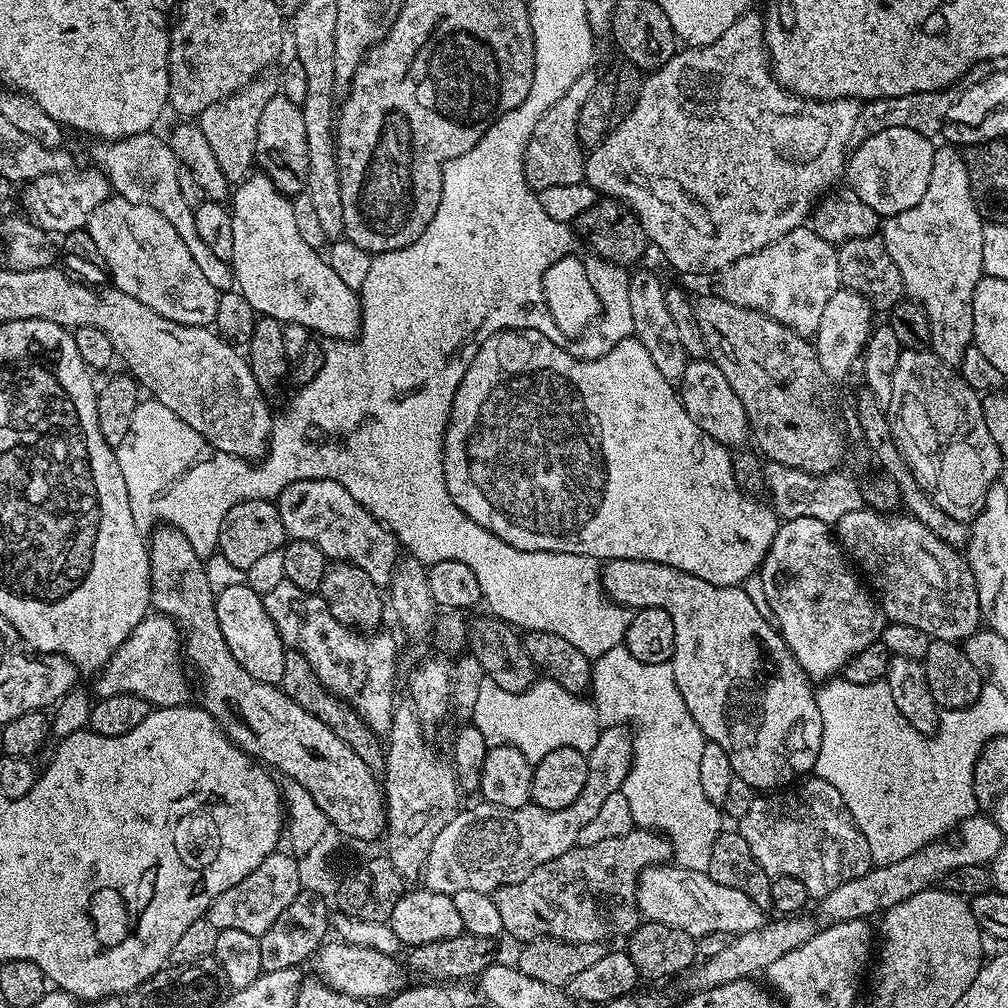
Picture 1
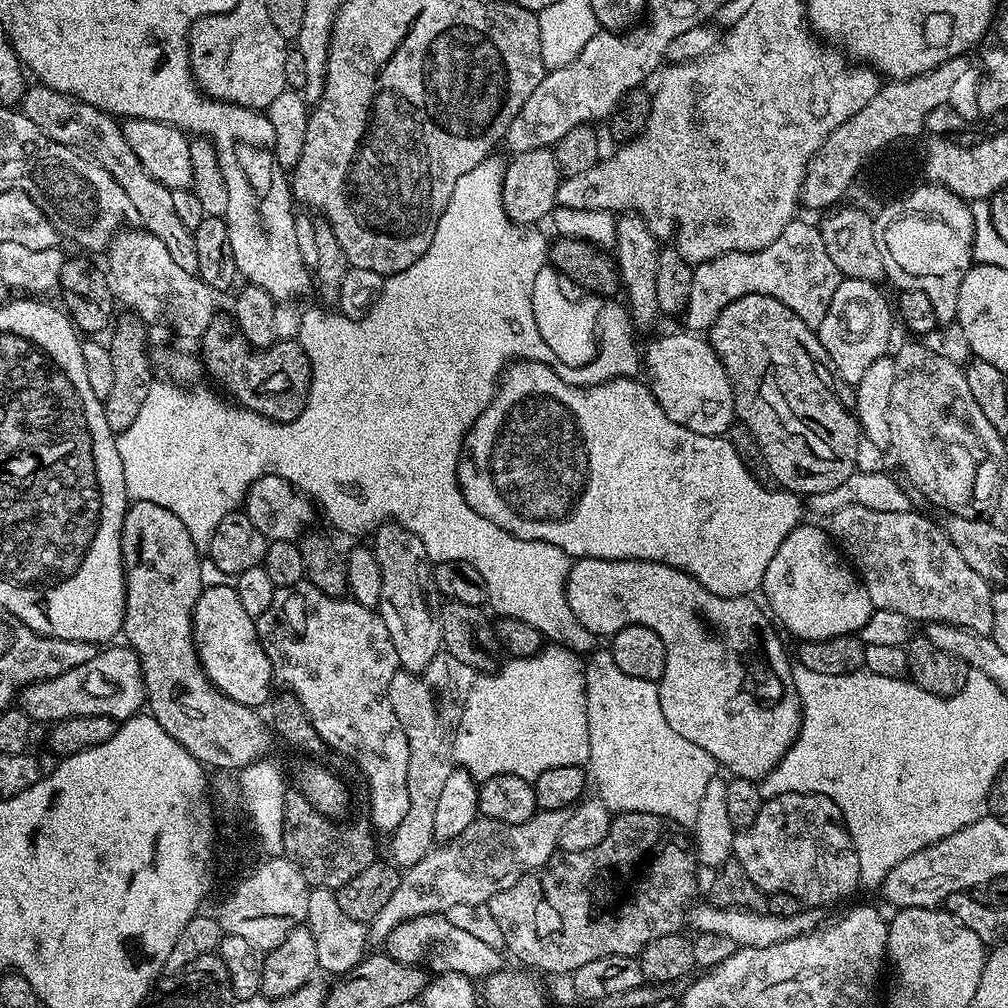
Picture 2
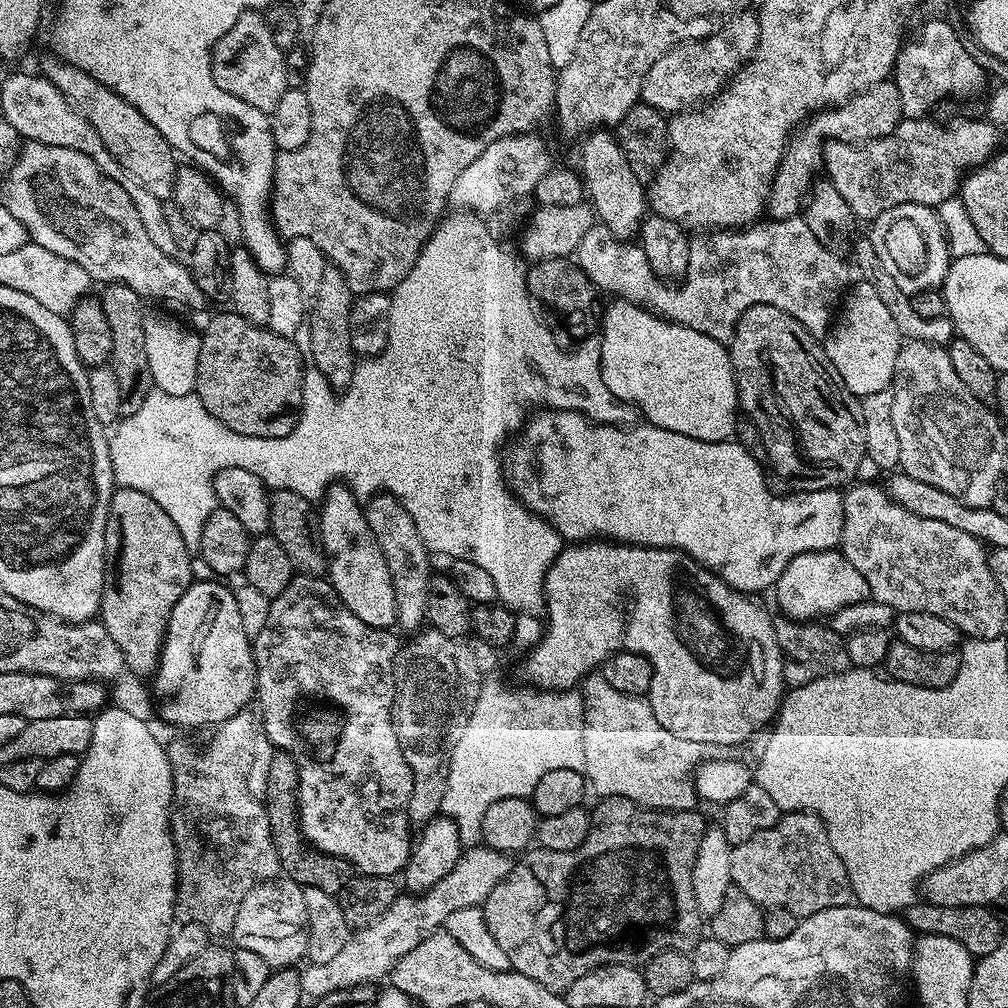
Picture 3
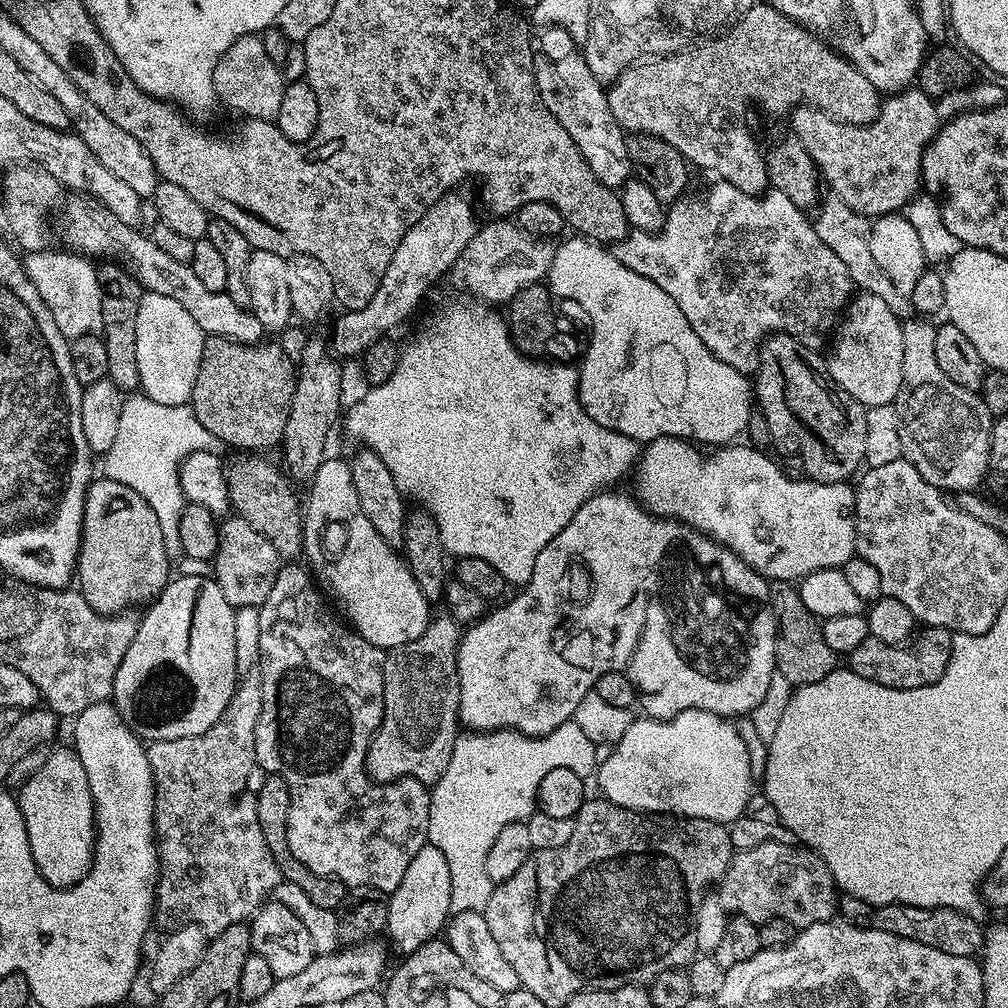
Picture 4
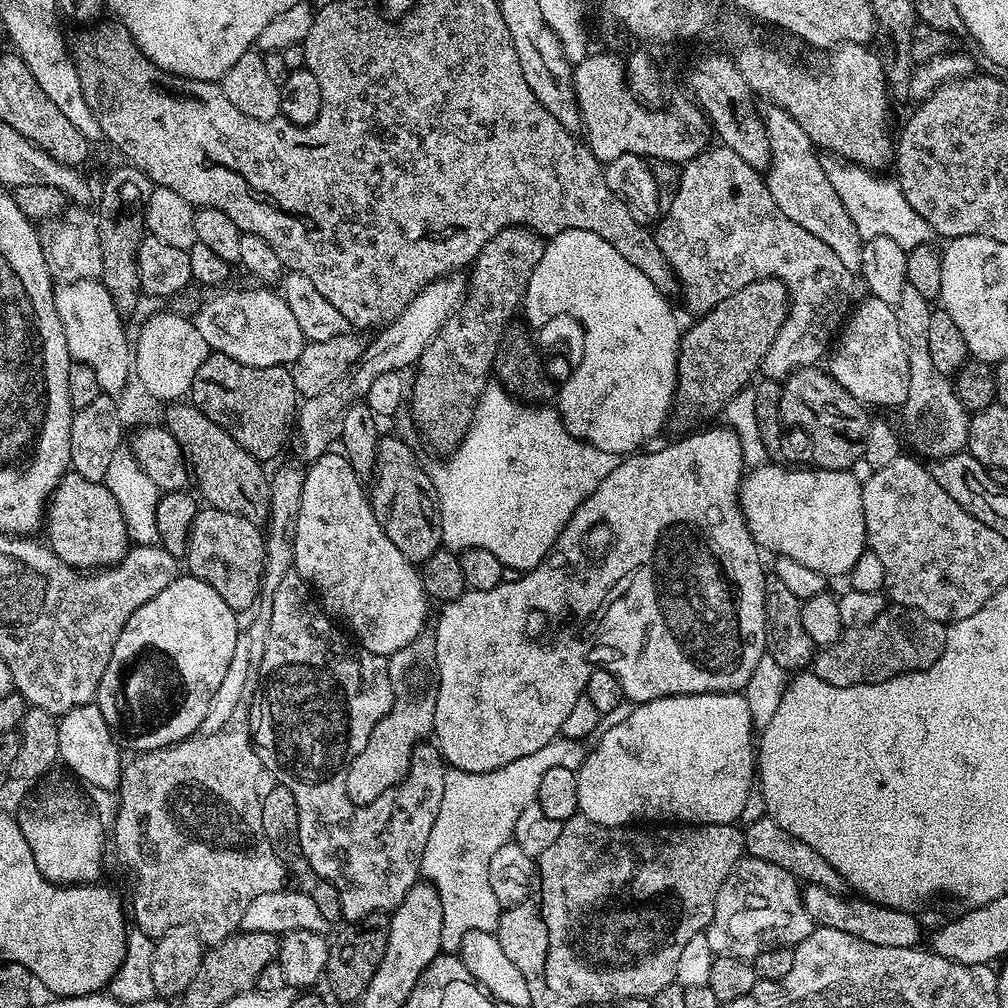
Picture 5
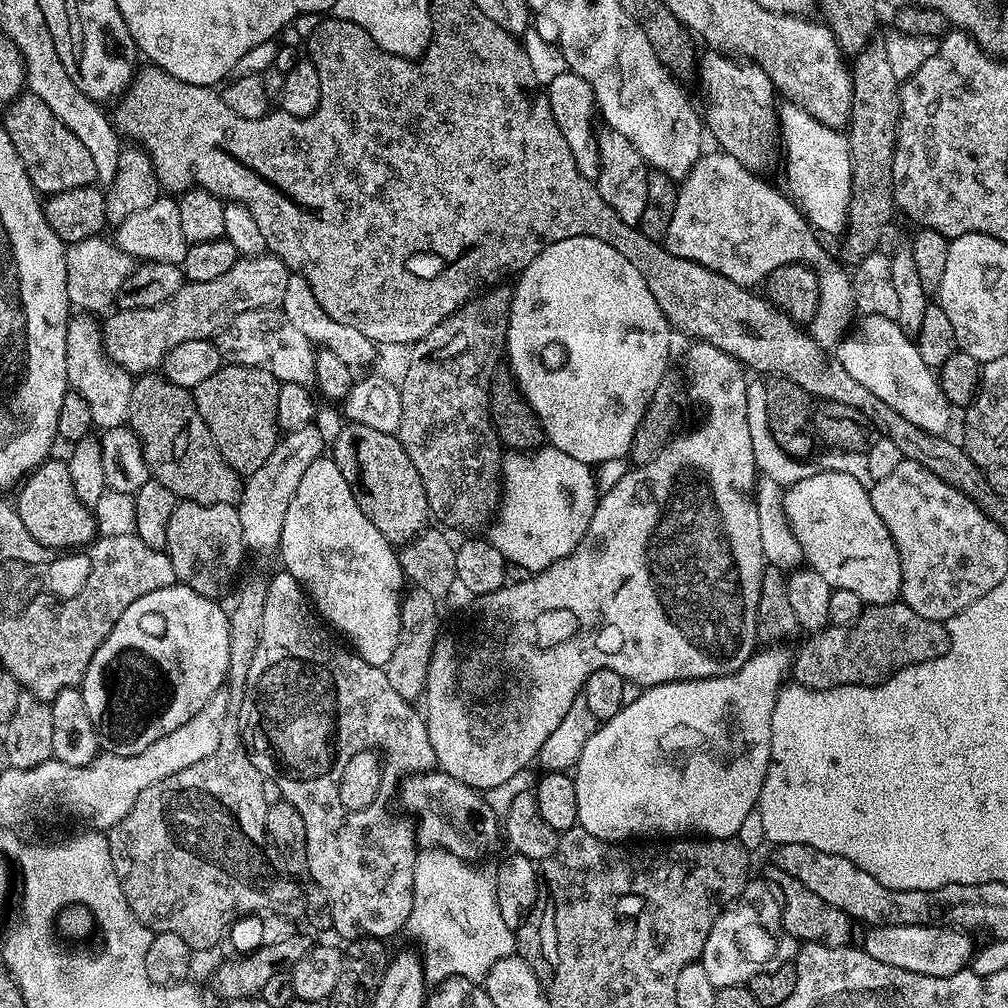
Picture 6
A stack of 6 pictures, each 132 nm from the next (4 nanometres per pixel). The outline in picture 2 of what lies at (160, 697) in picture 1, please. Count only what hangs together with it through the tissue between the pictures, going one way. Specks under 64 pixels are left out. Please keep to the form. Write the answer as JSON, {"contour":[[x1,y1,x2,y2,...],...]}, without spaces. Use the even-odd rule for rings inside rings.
{"contour":[[116,646,97,651,90,662,74,666,74,670,66,670,66,674,27,684,18,693,18,706,33,722,55,722,71,716,109,716,114,721,123,722,137,715,146,704,140,660,127,646,112,647]]}

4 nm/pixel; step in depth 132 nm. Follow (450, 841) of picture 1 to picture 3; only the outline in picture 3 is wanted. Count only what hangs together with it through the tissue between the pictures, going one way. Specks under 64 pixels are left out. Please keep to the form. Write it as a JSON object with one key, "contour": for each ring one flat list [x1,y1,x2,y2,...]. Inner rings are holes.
{"contour":[[487,846,469,847,461,855,454,870,450,870,450,874,442,878,442,882,438,882,423,894,397,895,396,901,373,924,355,929,342,950,330,962,322,965,309,963,307,969,300,972,305,997,318,1001,326,994,334,994,338,990,346,990,359,984,375,985,376,980,382,979,383,976,385,979,398,962,398,958,402,958,402,954,410,954,410,950,414,950,418,942,437,931,444,920,454,914,454,910,483,905,490,890,494,890,497,882,506,878,512,865,509,853]]}

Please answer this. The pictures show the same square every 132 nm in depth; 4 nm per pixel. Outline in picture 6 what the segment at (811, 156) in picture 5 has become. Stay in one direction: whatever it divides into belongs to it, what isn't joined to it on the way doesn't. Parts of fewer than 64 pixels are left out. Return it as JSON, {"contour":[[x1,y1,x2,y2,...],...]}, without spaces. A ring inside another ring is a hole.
{"contour":[[715,50,705,51,705,56,698,60,698,76,700,72,700,88,704,91,704,108,702,107,702,120,712,131,712,136,717,140,719,151,729,152,738,162,742,162,747,168,759,169,764,147,777,147,778,136,778,93,773,88,770,78,758,65,743,58,733,58,731,55]]}

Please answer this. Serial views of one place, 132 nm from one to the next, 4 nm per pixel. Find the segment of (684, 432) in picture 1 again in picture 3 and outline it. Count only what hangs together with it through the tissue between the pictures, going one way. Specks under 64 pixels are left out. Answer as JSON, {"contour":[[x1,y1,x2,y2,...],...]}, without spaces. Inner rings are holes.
{"contour":[[548,412,548,416,533,418,522,425,511,443,507,445,502,463,504,478,512,493,531,512,536,512,542,519,554,525,565,541,591,542,603,538,609,542,637,544,643,548,676,548,679,552,685,552,687,556,694,558,703,568,716,573,716,576,722,578,730,587,749,594,761,594,760,592,766,591,767,588,769,591,796,556,804,552,826,552,835,549,842,538,844,497,837,489,823,488,817,492,797,491,792,494,796,496,775,496,764,481,764,472,760,469,763,468,761,461,751,456,739,442,733,442,731,439,702,442,698,438,686,438,686,434,678,434,674,430,659,428,647,422,637,423,631,431,612,432,612,428,592,428,592,424,584,424,580,416,568,416,568,412]]}

